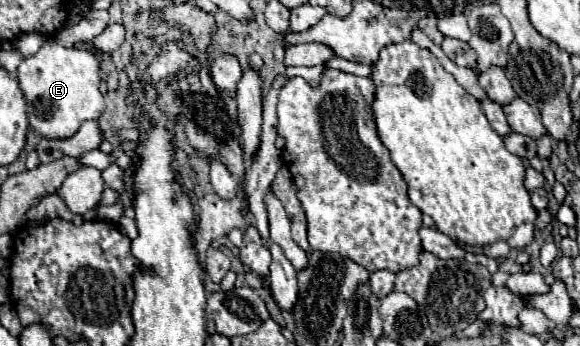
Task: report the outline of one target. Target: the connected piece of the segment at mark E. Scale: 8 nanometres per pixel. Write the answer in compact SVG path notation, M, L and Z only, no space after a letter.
M44 42L34 56L24 58L18 66L18 84L26 98L26 114L32 130L48 140L64 140L76 134L82 122L100 118L106 106L98 90L98 70L100 66L92 52L64 48L56 42Z

